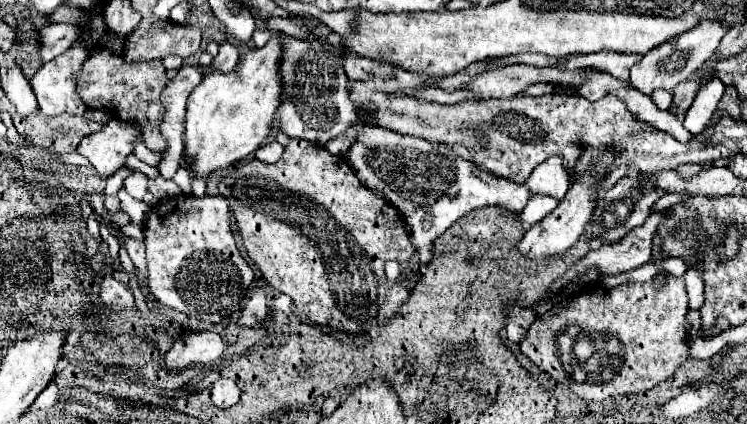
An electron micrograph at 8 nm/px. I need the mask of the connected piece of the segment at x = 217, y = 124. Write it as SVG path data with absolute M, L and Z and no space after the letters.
M273 34L263 48L243 50L239 66L231 74L211 72L191 92L187 100L187 122L185 122L185 160L191 162L193 174L197 178L207 178L211 172L243 160L245 156L255 152L259 144L267 138L275 110L281 102L277 66L279 66L279 36Z

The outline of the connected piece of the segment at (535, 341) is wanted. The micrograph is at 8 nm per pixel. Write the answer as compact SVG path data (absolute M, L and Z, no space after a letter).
M667 274L667 284L661 290L657 290L653 282L627 282L615 288L593 288L575 298L561 300L547 314L539 316L519 346L535 366L545 370L555 382L565 384L577 396L587 396L587 384L591 384L591 394L613 394L615 398L639 394L671 378L675 368L687 360L687 310L683 276L675 278Z

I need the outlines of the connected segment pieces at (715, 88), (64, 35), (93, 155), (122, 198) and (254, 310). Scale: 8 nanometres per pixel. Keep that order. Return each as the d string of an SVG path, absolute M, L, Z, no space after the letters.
M717 76L697 92L691 108L685 112L685 122L683 122L683 126L693 136L697 136L697 134L701 134L705 130L705 126L709 124L709 120L711 120L715 108L717 108L717 102L721 100L723 92L725 92L725 84Z
M68 23L47 24L47 26L39 28L43 62L51 62L53 58L61 56L80 36L80 28Z
M107 122L101 132L85 136L77 152L83 154L95 172L107 180L111 174L115 174L119 168L123 168L125 158L133 150L133 140L139 134L139 128L131 122Z
M121 190L121 192L117 194L117 198L119 198L119 202L121 202L121 210L131 218L131 222L135 222L135 224L145 224L147 212L151 210L149 204L131 198L125 190Z
M255 286L255 288L251 290L251 298L247 300L245 308L241 310L239 324L251 328L251 326L263 322L265 316L267 316L267 300L265 300L265 292L263 292L259 286Z

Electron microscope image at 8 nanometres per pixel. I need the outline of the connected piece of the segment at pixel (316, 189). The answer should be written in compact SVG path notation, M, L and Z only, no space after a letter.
M291 138L279 162L267 164L253 158L225 176L219 182L219 192L227 198L247 256L261 270L263 278L275 290L291 296L297 310L309 316L311 322L357 334L393 318L395 310L409 298L405 286L385 286L383 264L387 260L407 260L415 246L409 242L409 234L395 208L375 198L343 160L325 148L317 150L305 140Z

